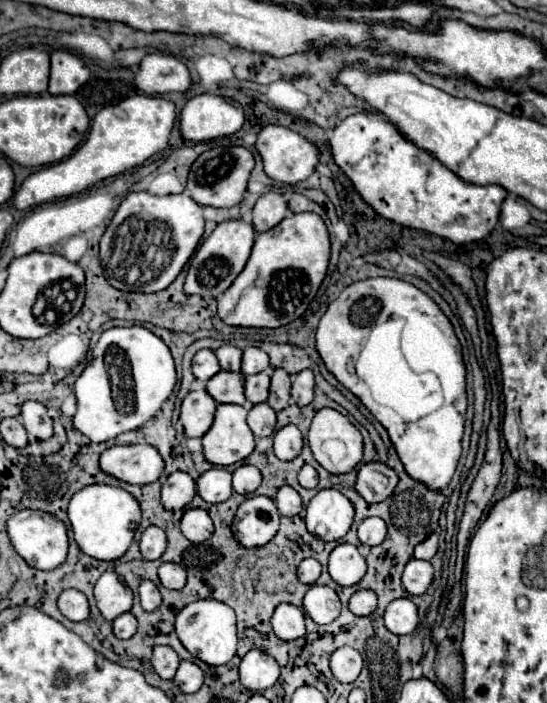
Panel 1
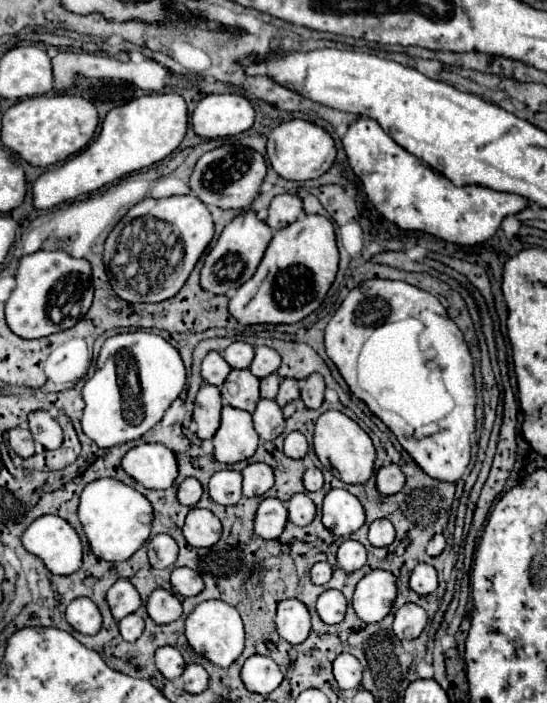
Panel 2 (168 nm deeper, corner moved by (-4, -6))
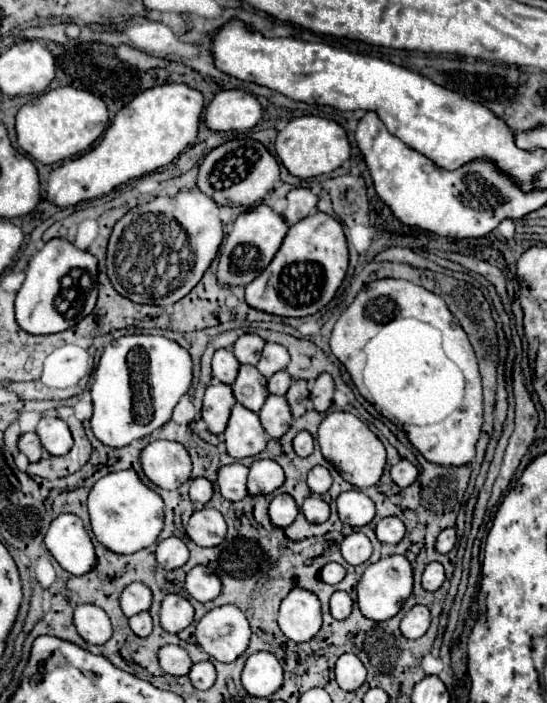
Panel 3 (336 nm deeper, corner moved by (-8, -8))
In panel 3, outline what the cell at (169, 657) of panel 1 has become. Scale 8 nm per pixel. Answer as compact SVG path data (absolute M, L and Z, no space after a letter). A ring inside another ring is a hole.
M165 645L159 649L159 665L165 673L169 673L173 677L181 677L181 675L189 673L193 663L191 663L187 651L181 649L179 645Z

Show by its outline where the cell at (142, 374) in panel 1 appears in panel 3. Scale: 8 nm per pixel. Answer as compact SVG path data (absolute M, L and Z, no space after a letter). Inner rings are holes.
M125 335L111 341L101 355L91 385L93 435L109 447L125 447L135 439L151 435L171 419L171 411L187 393L191 379L189 353L167 337Z

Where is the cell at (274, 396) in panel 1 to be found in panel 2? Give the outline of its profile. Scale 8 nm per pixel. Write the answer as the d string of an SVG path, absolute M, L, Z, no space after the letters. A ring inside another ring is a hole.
M291 377L283 379L283 383L279 387L279 395L277 395L275 401L285 411L285 419L289 419L293 415L297 399L299 399L299 383L297 383L297 379L291 379Z

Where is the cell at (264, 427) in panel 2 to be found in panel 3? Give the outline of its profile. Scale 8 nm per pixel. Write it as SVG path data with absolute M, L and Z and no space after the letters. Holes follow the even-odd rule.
M279 395L267 397L265 405L259 411L259 419L261 419L265 433L273 439L279 439L281 435L285 435L291 427L291 421L293 421L285 397L279 397Z

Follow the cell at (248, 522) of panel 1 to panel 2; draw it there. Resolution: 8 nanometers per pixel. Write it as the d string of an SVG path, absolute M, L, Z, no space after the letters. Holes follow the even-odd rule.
M267 497L257 509L255 533L263 539L277 539L287 523L287 509L281 499Z

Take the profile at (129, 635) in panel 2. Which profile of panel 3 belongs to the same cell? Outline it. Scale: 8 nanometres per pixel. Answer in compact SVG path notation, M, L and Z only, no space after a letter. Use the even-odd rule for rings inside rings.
M143 611L143 613L137 613L137 615L129 617L129 627L137 637L147 637L151 633L151 627L153 627L149 613Z

